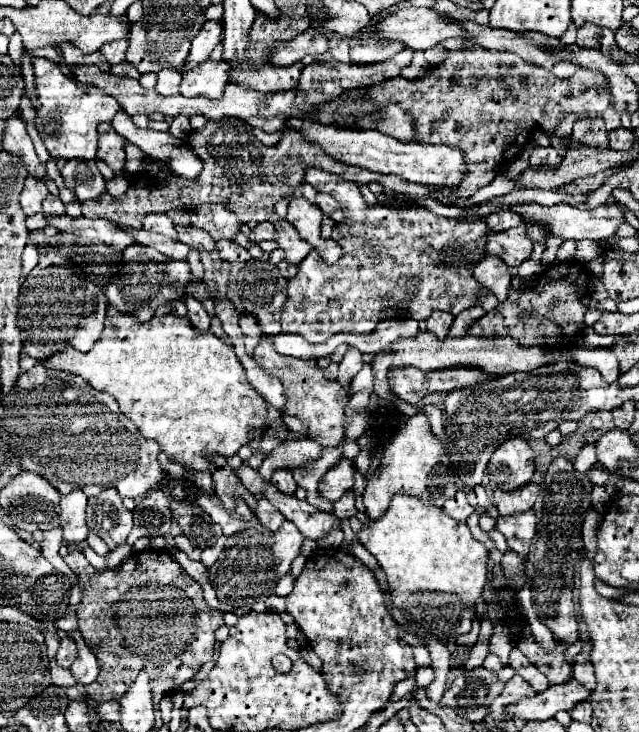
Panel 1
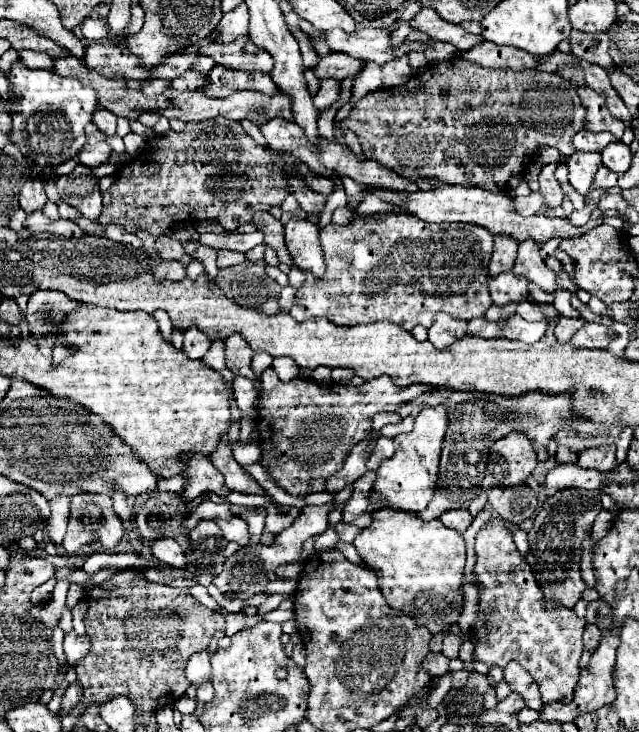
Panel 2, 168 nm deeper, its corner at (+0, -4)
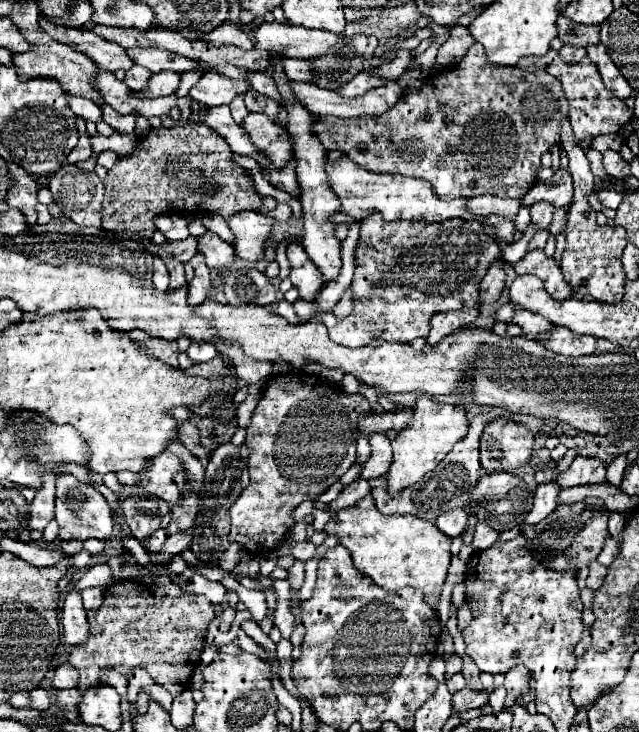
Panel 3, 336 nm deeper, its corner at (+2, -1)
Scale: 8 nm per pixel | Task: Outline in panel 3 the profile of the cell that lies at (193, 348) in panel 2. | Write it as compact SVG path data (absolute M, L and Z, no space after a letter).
M191 342L187 356L193 362L209 362L211 358L215 358L219 352L215 350L215 346L211 342Z

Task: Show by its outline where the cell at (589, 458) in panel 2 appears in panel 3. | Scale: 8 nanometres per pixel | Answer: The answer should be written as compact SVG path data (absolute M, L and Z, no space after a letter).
M577 456L569 466L569 470L553 476L553 482L559 488L571 488L571 486L585 486L585 484L603 484L609 480L605 476L605 464L601 460Z

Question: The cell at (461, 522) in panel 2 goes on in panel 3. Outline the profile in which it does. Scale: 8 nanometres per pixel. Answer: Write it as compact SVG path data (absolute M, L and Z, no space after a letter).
M455 508L455 510L447 510L443 512L437 520L435 520L435 526L445 534L445 536L461 536L463 530L465 530L465 524L467 524L467 512L461 510L461 508Z

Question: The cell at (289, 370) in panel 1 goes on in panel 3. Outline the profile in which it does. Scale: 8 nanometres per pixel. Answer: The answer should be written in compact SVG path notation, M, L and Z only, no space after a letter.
M271 378L267 382L267 388L265 388L265 394L261 396L261 400L257 402L257 408L253 412L253 418L251 418L251 426L247 428L247 446L251 448L251 454L249 454L249 486L241 492L241 496L237 498L237 502L231 506L229 514L231 514L231 532L229 532L229 542L237 542L241 544L247 552L253 552L253 554L259 554L259 552L265 552L265 550L273 550L277 548L279 542L285 540L285 536L289 534L289 530L295 526L295 520L293 520L293 510L305 502L305 500L317 500L317 496L321 496L323 492L327 492L335 482L339 482L339 478L349 470L349 466L353 466L357 462L357 452L355 452L355 440L357 436L349 436L349 434L355 434L357 432L357 418L363 416L363 414L369 414L371 410L353 410L353 408L347 408L347 394L333 386L333 384L313 384L313 380L309 380L309 384L305 382L297 382L297 380L291 380L291 378Z

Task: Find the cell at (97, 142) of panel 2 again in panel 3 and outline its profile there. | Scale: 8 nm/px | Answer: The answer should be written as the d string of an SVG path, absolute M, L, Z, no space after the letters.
M79 124L79 144L75 146L75 150L71 150L71 154L67 156L69 164L73 162L81 162L81 160L87 160L93 156L93 150L89 146L89 134L85 130L85 124Z

